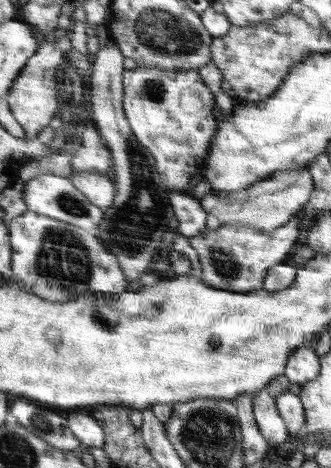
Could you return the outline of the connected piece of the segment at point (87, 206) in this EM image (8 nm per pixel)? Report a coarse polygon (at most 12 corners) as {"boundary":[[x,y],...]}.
{"boundary":[[69,177],[26,179],[28,211],[92,233],[104,211]]}

